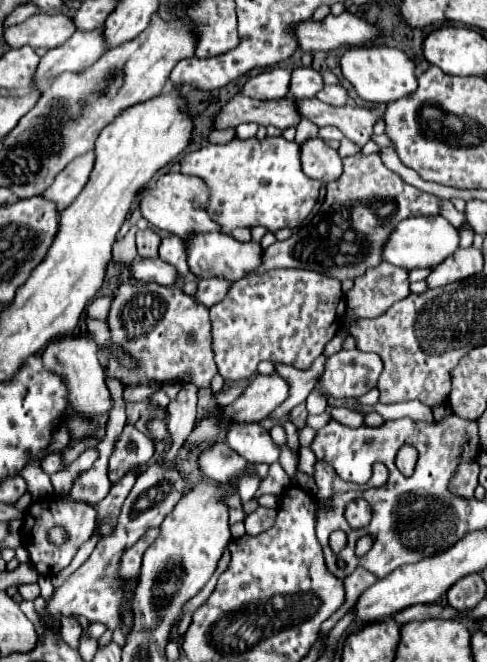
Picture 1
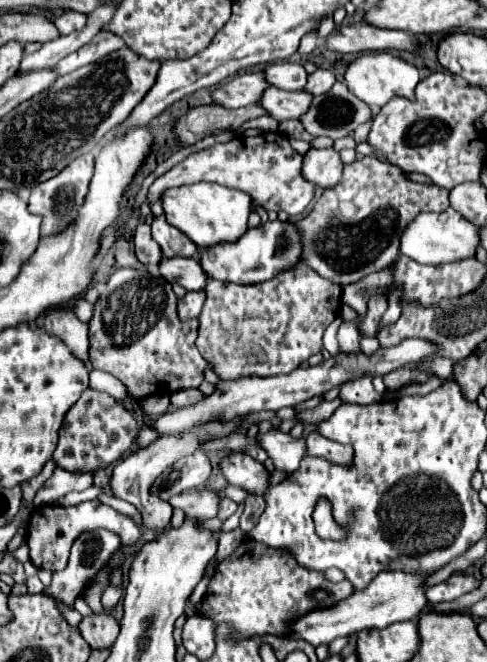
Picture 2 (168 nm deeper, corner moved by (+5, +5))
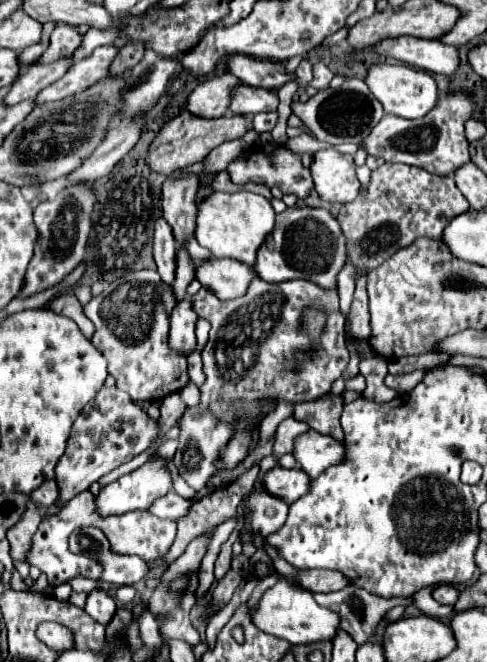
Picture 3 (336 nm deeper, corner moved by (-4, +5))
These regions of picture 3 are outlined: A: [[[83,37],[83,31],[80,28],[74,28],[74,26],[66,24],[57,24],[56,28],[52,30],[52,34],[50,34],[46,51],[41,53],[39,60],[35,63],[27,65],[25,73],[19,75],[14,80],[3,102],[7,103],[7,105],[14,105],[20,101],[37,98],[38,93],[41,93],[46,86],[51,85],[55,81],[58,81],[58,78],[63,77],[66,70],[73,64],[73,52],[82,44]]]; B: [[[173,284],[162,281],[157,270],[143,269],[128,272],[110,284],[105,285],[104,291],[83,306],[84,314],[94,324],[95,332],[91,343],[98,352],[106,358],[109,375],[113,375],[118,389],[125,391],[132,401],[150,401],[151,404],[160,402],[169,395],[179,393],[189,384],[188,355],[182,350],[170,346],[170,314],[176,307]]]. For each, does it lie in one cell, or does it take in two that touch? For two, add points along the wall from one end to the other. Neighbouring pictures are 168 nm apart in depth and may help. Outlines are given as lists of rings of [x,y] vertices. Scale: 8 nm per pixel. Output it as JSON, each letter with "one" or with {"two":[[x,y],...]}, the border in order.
{"A":{"two":[[72,54],[60,56],[49,62],[38,61]]},"B":"one"}

